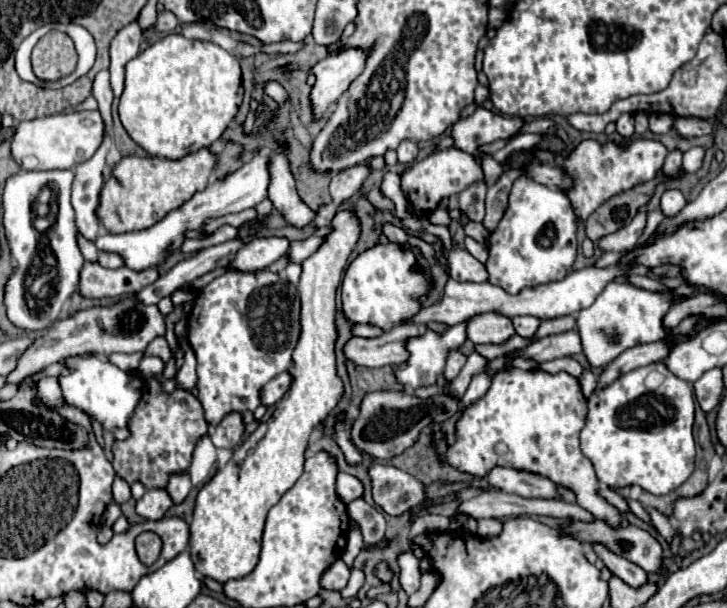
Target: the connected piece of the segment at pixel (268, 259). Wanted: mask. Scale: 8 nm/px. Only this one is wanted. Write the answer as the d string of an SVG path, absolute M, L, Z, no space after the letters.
M264 237L264 239L254 239L248 245L244 245L236 259L232 261L232 267L252 273L270 267L274 261L284 257L288 253L290 241L286 237Z

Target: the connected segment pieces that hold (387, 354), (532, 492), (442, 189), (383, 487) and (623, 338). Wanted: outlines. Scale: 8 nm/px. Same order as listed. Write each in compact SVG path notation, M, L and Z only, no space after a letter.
M398 325L372 339L352 337L344 345L344 357L360 367L394 367L410 357L406 343L412 337L420 337L416 325Z
M494 467L486 475L486 481L506 493L516 493L522 497L542 497L542 499L558 497L558 491L548 477L526 469Z
M456 147L428 155L424 159L418 159L412 167L408 167L402 173L402 189L408 193L410 205L416 207L416 211L420 215L430 215L444 197L450 197L454 193L462 193L466 187L470 187L478 181L484 181L484 173L482 173L480 163Z
M372 461L368 463L368 473L372 481L374 503L392 517L398 517L426 501L424 483L402 469Z
M610 281L596 301L578 313L576 331L582 339L582 353L592 367L606 367L622 351L632 349L644 343L656 343L668 337L664 327L664 315L678 301L686 299L684 295L676 297L672 289L668 291L648 291L632 283Z

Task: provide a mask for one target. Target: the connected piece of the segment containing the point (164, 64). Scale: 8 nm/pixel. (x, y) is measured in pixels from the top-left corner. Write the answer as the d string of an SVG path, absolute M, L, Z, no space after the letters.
M166 35L126 65L120 121L128 135L154 157L182 159L222 137L242 103L242 73L234 55L208 41Z

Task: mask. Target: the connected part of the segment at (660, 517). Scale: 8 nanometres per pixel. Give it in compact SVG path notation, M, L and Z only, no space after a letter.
M656 509L651 510L650 517L655 528L658 530L661 536L664 537L666 542L670 544L675 530L672 528L669 519Z

